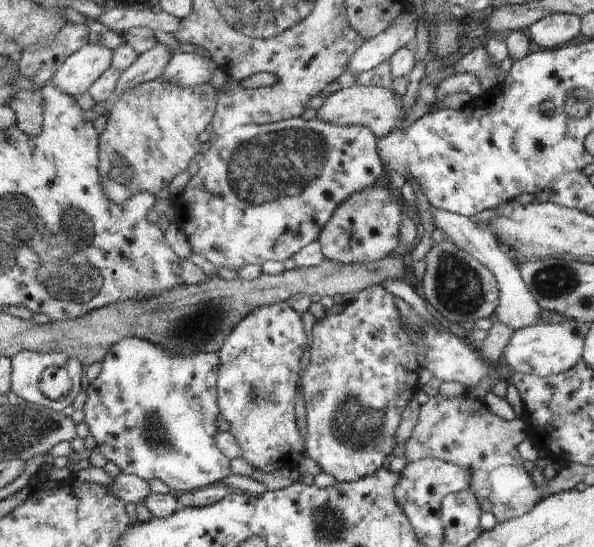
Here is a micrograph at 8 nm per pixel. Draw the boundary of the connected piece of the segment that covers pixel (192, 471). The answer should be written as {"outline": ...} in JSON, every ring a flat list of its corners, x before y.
{"outline":[[139,337,125,338,117,342,109,350,109,357,105,357,105,361,103,361,103,373,101,373,101,377,91,383,89,396,87,396,82,409,83,413,85,413,85,423,93,439,96,441,96,447,98,447,100,453,107,461,111,461,111,463,117,465,121,473,141,477,145,481,149,481,149,479,160,479,170,487,172,492,177,494,193,492,203,489,208,485,224,482,233,473,231,472,231,467,229,467,229,458,225,457,216,439,217,433,219,433,217,417,221,414,217,391,220,360,218,352,201,353,199,355,191,355,191,357,185,357,183,355,175,355,173,357,163,347,159,347,159,345,155,345,155,343]]}

